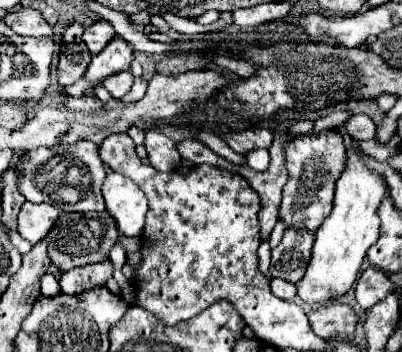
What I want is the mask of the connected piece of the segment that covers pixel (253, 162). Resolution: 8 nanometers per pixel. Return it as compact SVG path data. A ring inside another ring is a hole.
M253 149L245 155L245 159L247 159L247 165L253 171L267 171L267 167L269 167L269 149Z

